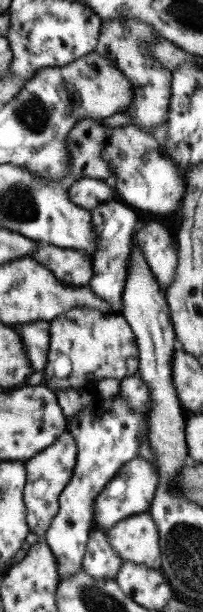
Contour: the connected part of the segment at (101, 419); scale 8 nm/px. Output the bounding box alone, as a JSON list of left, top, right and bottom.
[43,394,142,578]

